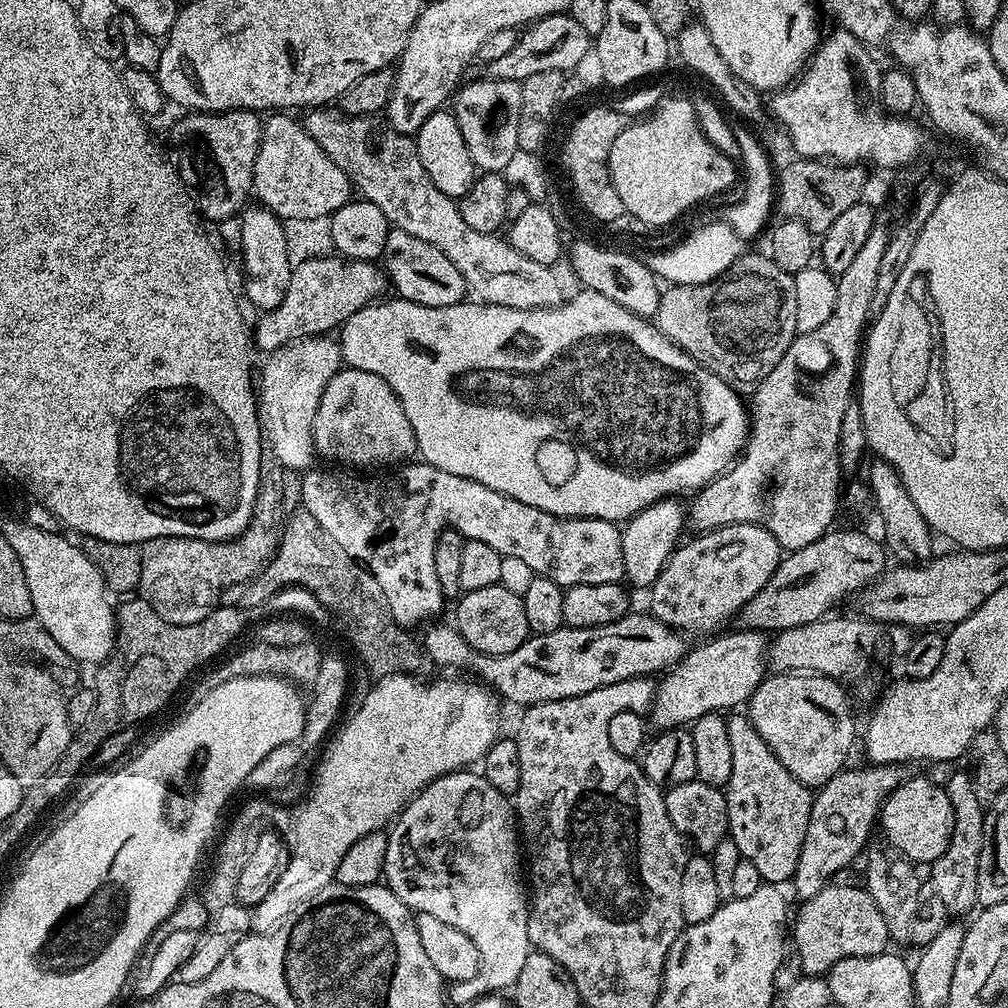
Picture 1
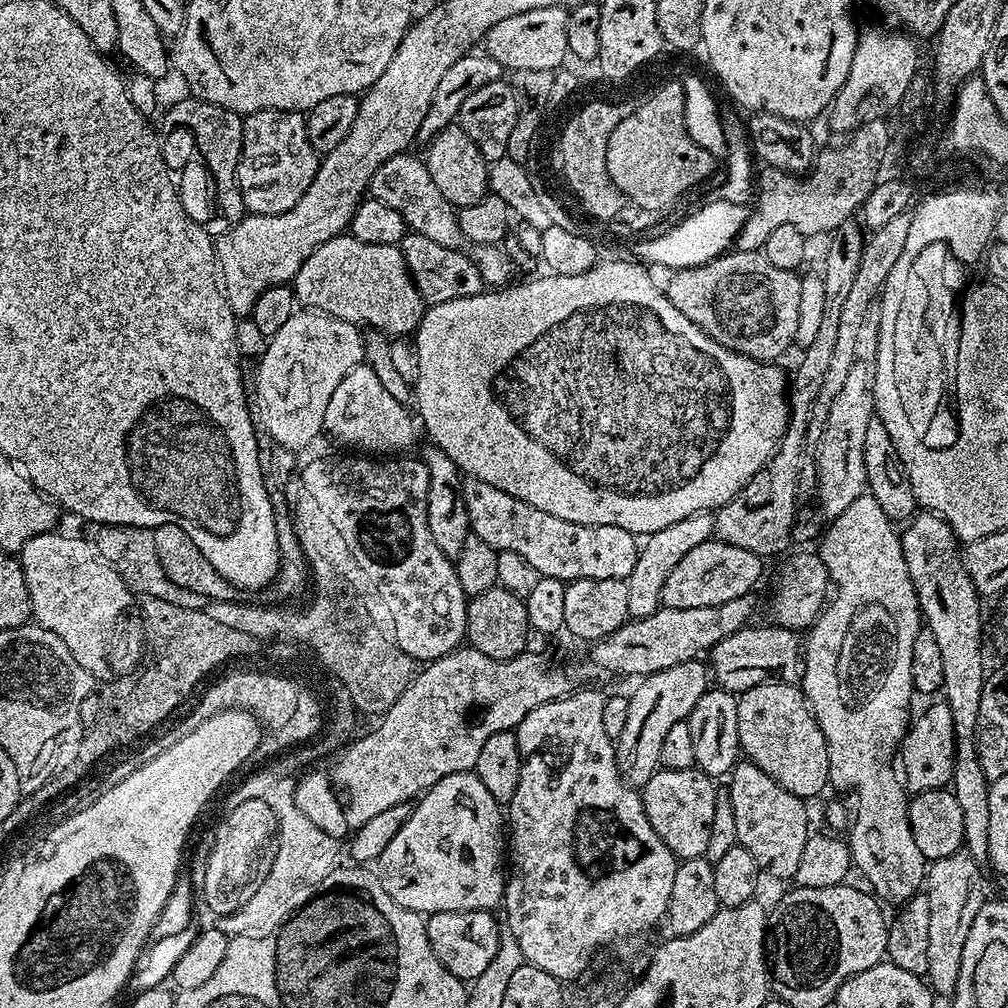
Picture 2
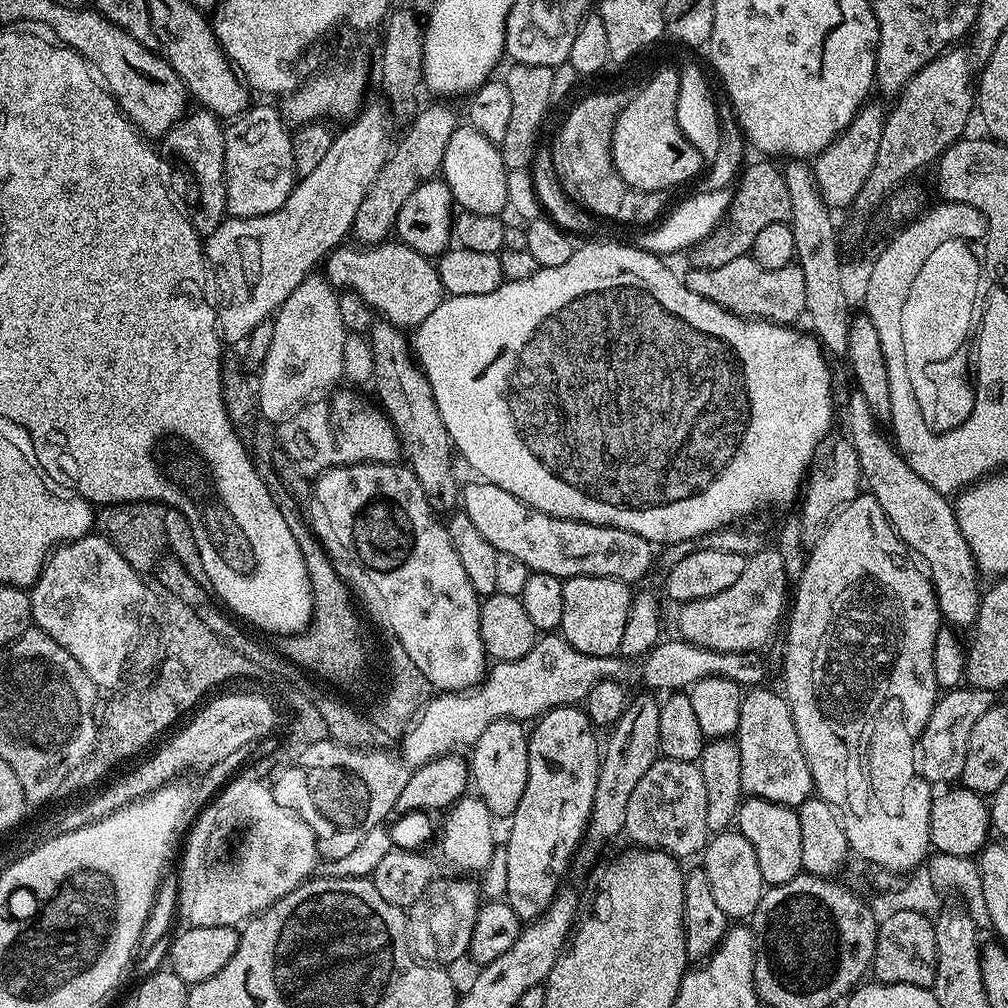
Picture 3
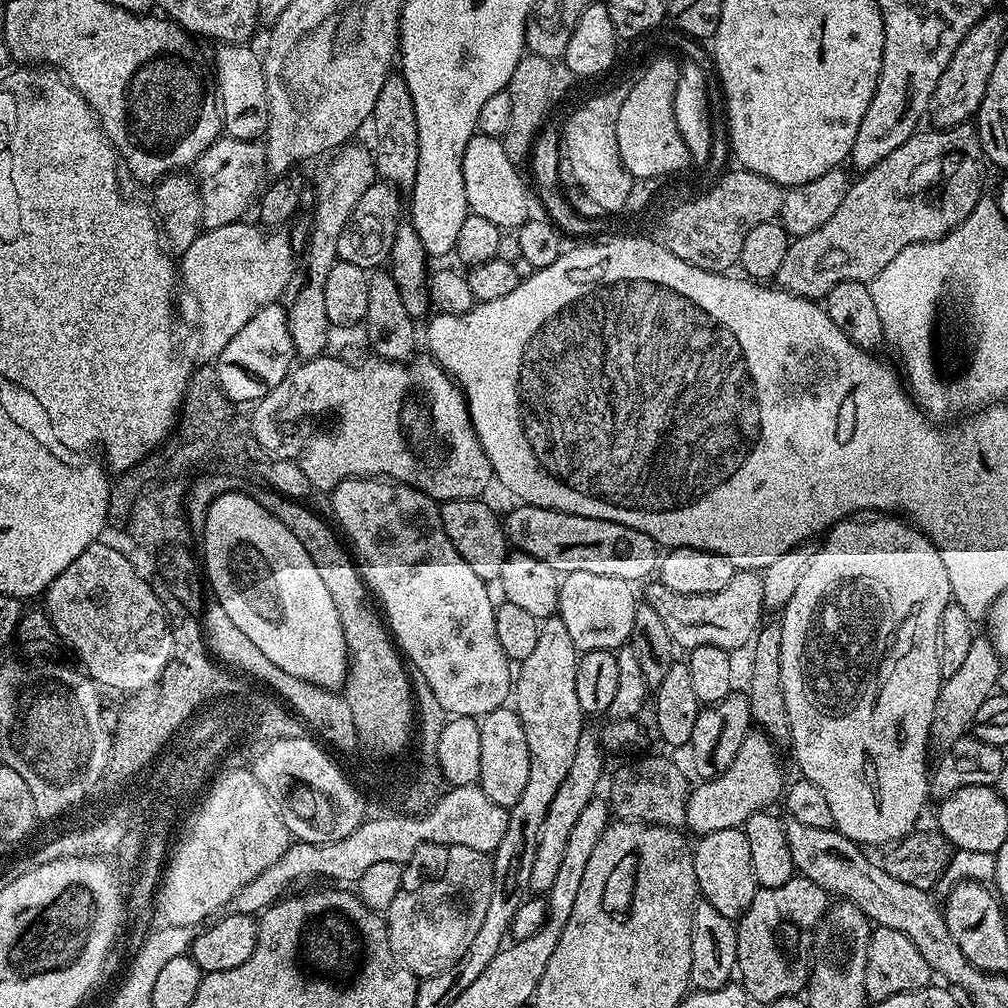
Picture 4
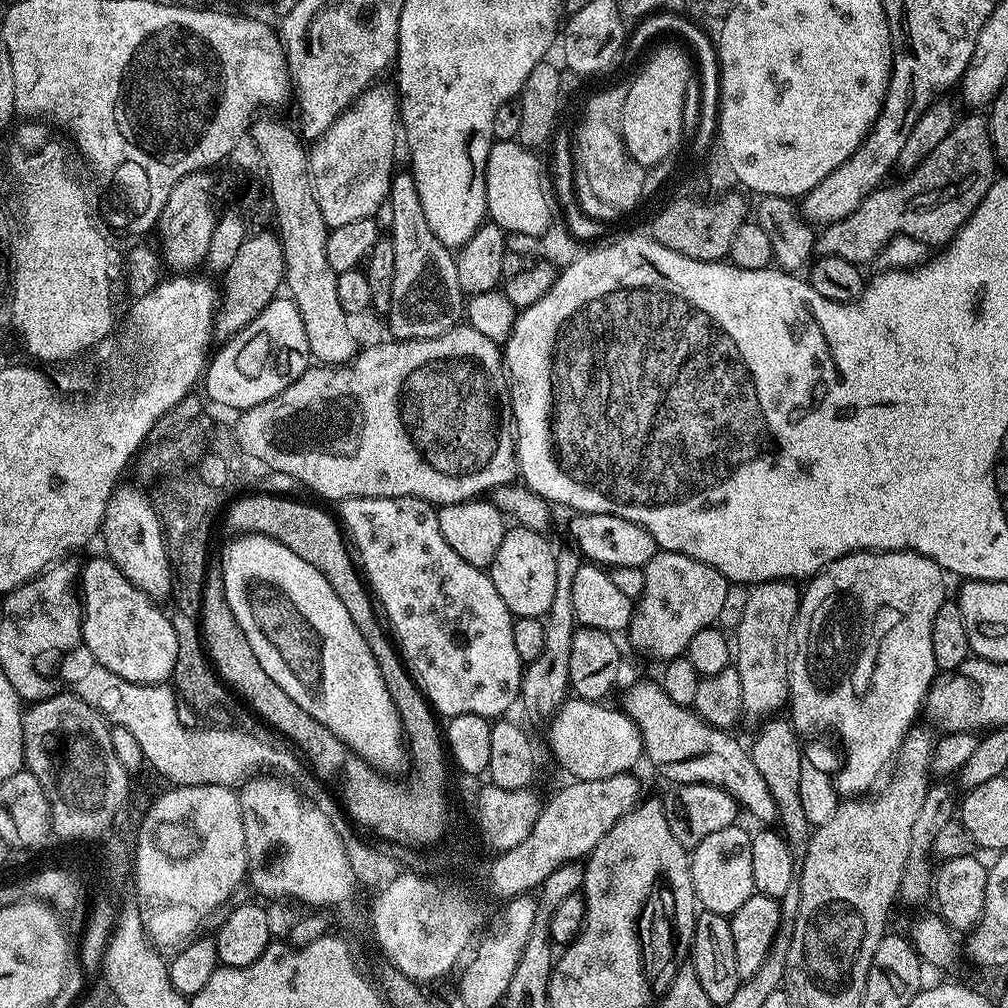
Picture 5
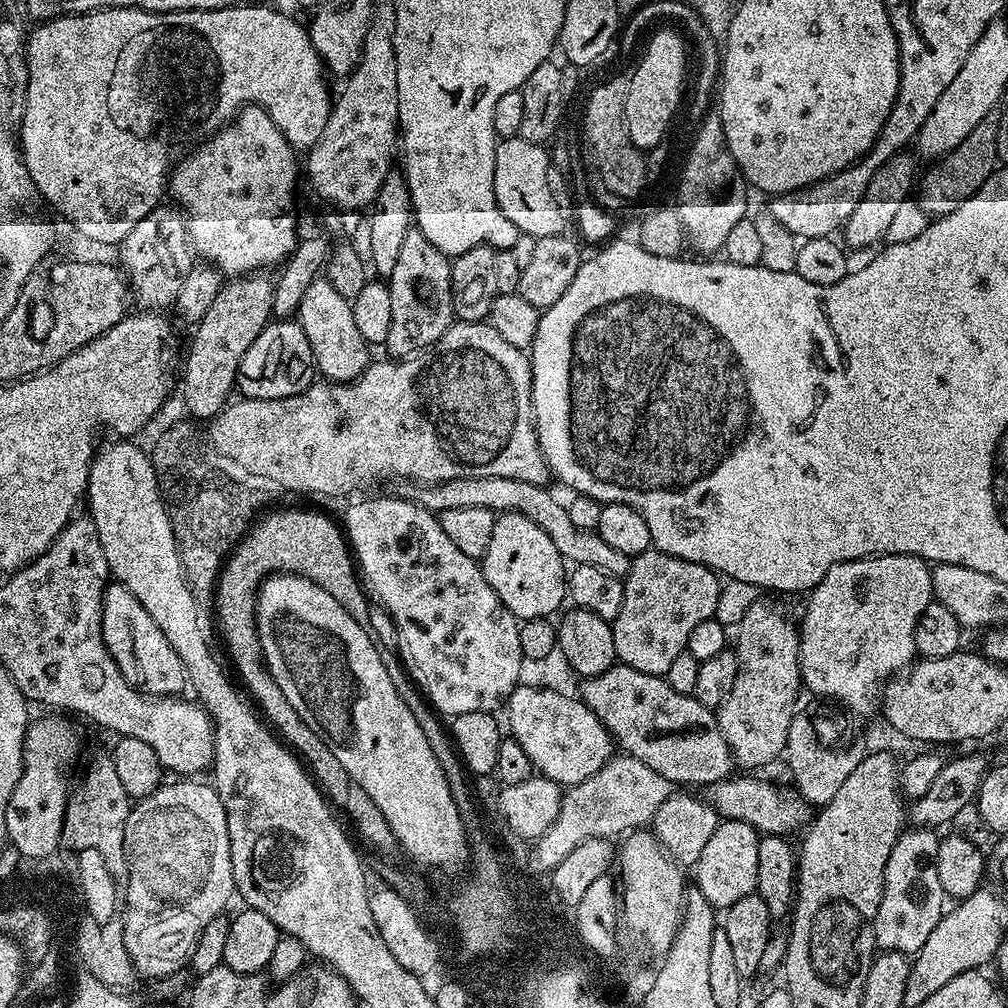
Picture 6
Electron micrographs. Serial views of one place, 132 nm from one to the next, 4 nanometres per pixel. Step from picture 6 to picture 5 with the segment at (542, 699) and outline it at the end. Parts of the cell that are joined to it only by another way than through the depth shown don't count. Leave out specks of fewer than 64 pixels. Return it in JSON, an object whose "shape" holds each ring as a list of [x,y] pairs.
{"shape":[[[570,698],[562,707],[561,718],[560,726],[552,730],[552,750],[573,779],[600,781],[625,775],[643,757],[641,730],[621,709],[614,710],[597,701]]]}

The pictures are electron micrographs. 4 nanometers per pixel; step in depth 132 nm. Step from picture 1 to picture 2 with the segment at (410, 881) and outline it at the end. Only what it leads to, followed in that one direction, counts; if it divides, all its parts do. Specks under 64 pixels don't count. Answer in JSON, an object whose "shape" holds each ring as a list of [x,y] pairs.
{"shape":[[[473,771],[455,772],[415,801],[408,821],[382,850],[380,881],[396,904],[421,914],[495,909],[503,901],[506,883],[503,836],[502,808],[490,790]]]}

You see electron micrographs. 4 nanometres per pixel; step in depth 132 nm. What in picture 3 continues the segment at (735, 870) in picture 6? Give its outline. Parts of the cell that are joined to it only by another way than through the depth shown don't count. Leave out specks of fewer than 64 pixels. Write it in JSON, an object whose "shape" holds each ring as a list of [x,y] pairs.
{"shape":[[[725,830],[715,833],[708,840],[702,851],[702,858],[704,873],[706,878],[710,878],[710,890],[714,893],[722,914],[726,914],[732,922],[747,921],[756,912],[758,902],[766,891],[762,870],[758,870],[754,846],[746,842],[739,830]]]}

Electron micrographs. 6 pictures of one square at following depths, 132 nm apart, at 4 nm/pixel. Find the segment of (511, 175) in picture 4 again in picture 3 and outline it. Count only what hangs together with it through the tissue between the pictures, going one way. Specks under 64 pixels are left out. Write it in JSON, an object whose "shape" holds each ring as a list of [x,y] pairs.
{"shape":[[[458,126],[446,142],[446,154],[442,154],[440,167],[442,179],[448,185],[453,201],[463,211],[474,214],[500,216],[509,207],[507,200],[507,178],[509,169],[502,162],[497,144],[490,142],[471,126]]]}

